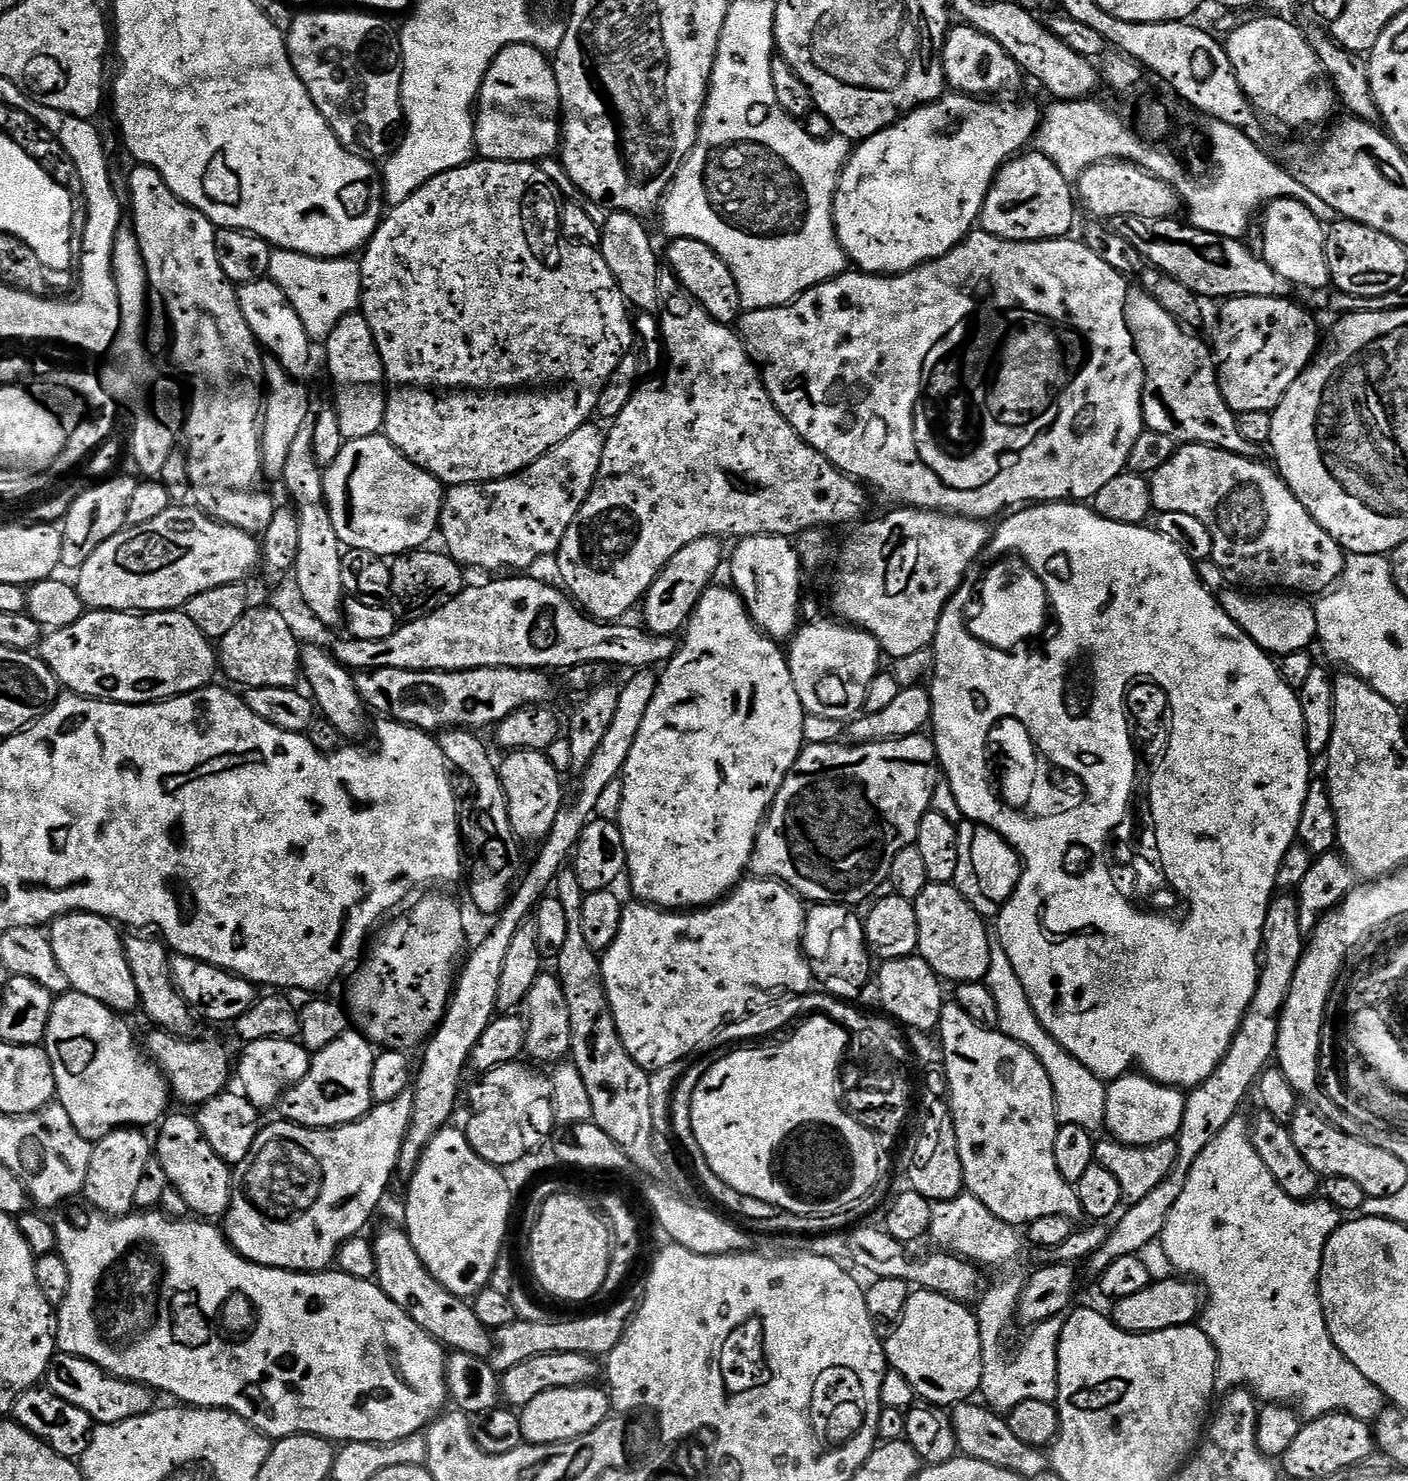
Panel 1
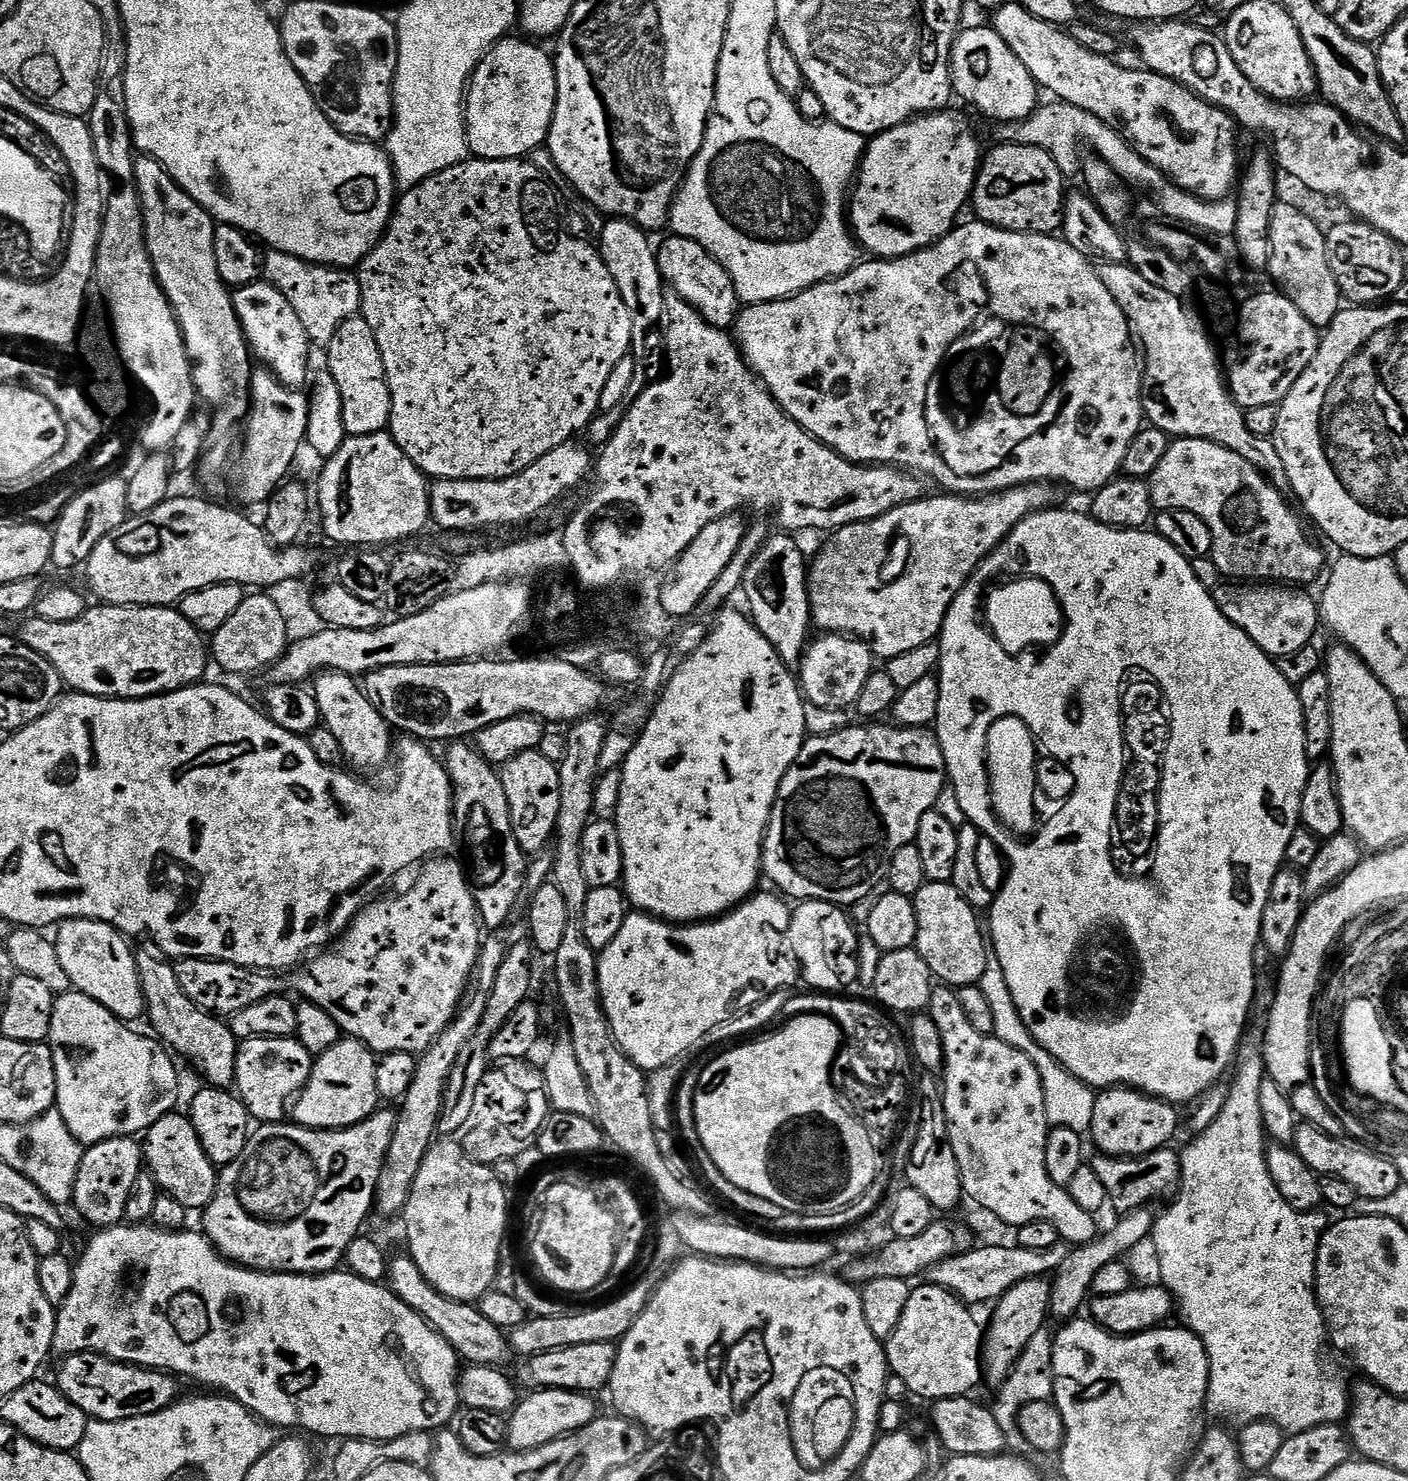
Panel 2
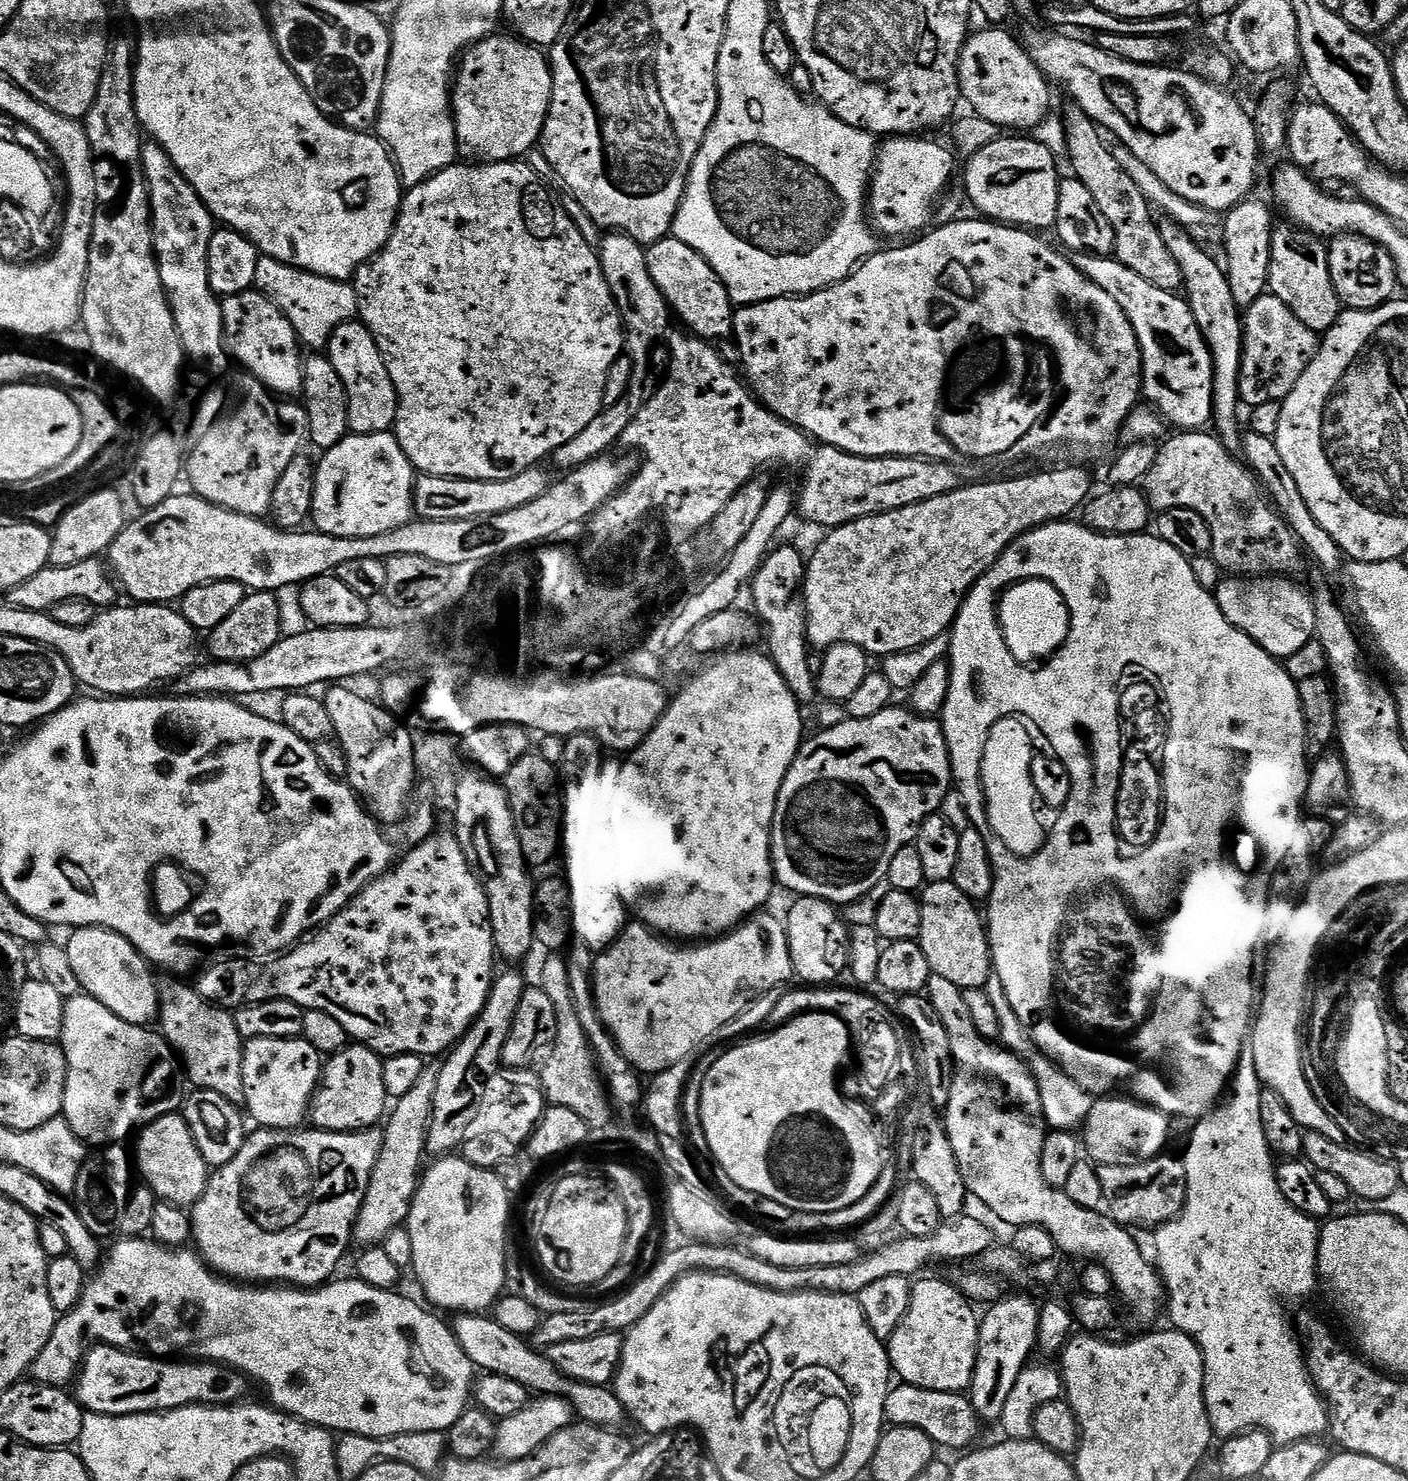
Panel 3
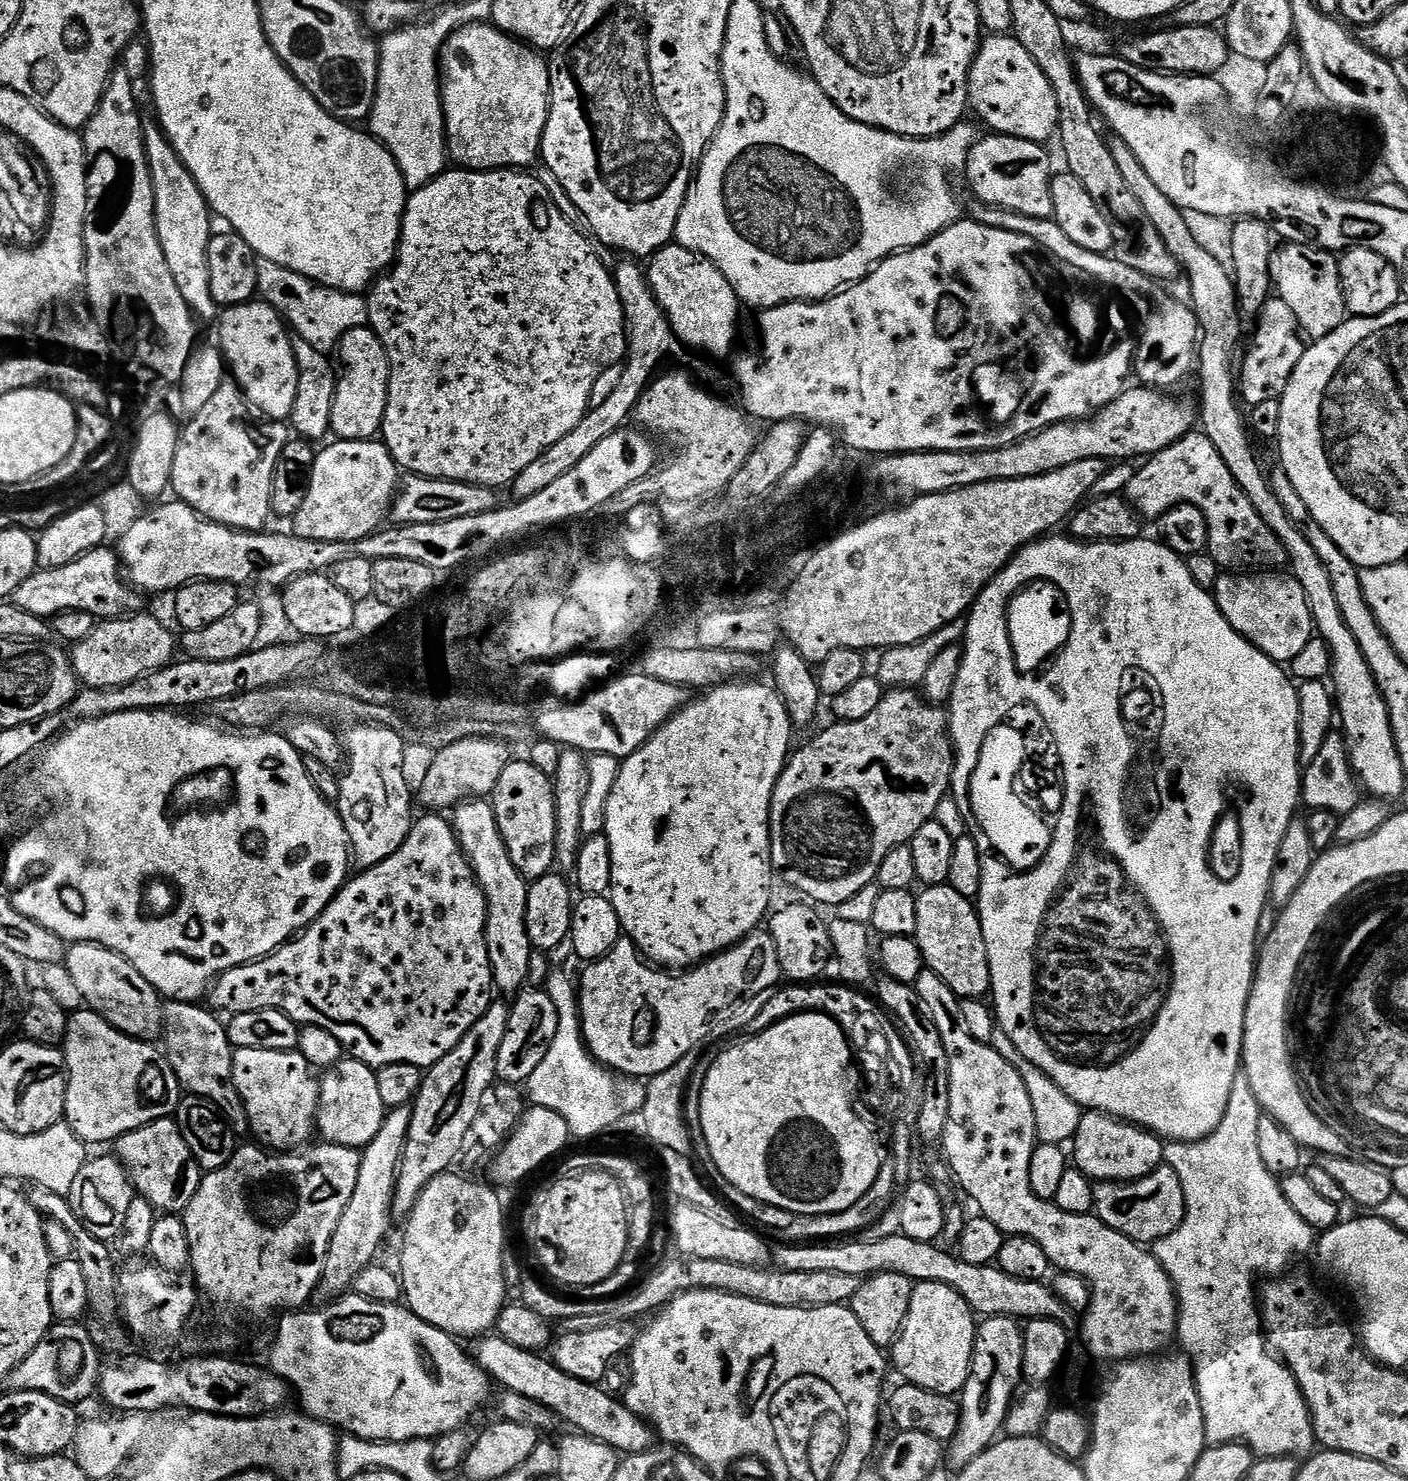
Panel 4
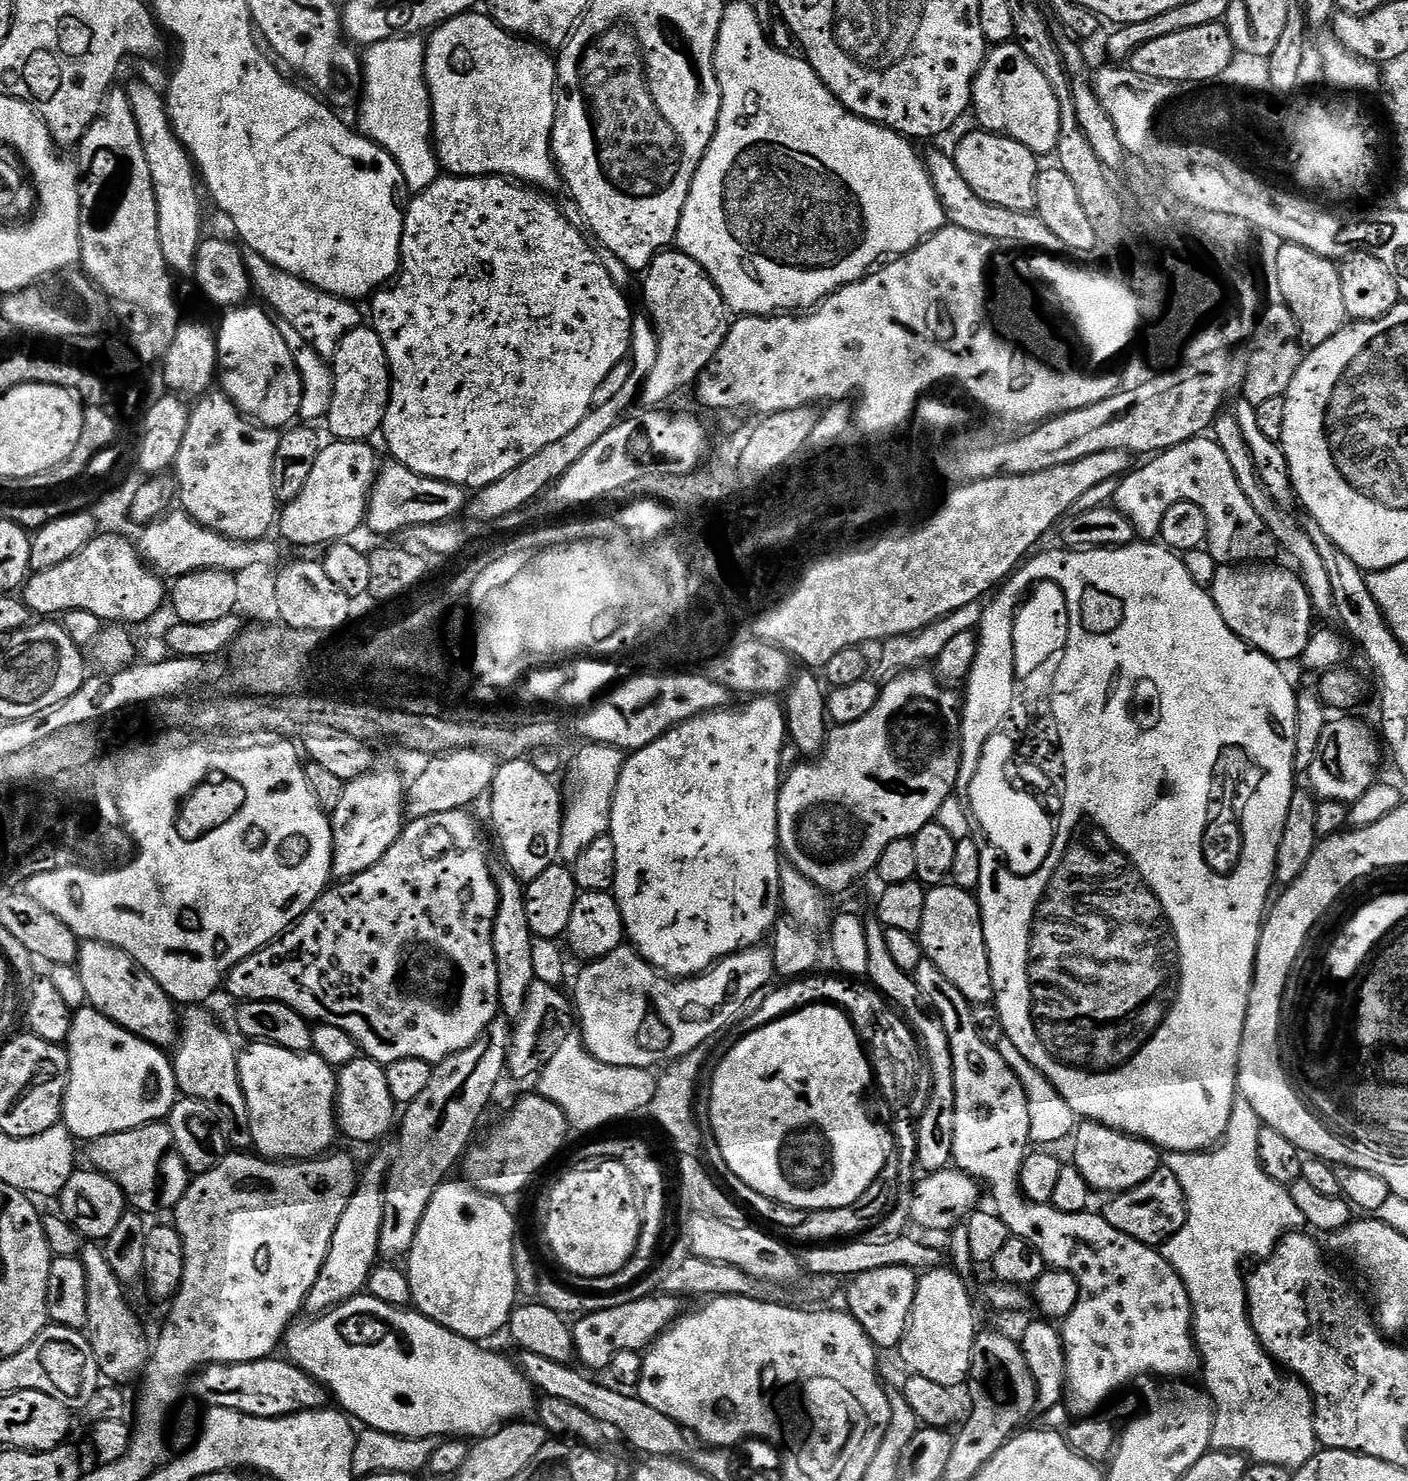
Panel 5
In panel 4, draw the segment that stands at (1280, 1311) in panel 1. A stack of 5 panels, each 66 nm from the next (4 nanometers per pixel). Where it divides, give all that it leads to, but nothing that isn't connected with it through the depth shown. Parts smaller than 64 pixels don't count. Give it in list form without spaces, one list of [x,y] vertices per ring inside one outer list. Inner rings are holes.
[[[1241,1074],[1232,1083],[1226,1114],[1222,1114],[1222,1122],[1218,1122],[1212,1133],[1201,1140],[1165,1143],[1164,1163],[1176,1171],[1182,1182],[1186,1214],[1182,1226],[1178,1226],[1174,1234],[1155,1244],[1154,1255],[1176,1290],[1176,1340],[1185,1348],[1181,1349],[1196,1370],[1196,1389],[1204,1411],[1205,1441],[1212,1446],[1237,1442],[1246,1444],[1260,1458],[1296,1458],[1299,1452],[1311,1453],[1317,1447],[1314,1417],[1296,1375],[1283,1359],[1273,1355],[1266,1343],[1258,1307],[1258,1288],[1252,1285],[1252,1276],[1276,1278],[1287,1273],[1288,1263],[1295,1256],[1302,1255],[1308,1247],[1308,1251],[1313,1247],[1314,1230],[1302,1222],[1290,1202],[1286,1202],[1280,1180],[1272,1176],[1266,1166],[1262,1166],[1262,1153],[1258,1151],[1258,1122],[1261,1115],[1258,1098],[1254,1098],[1250,1082]]]

